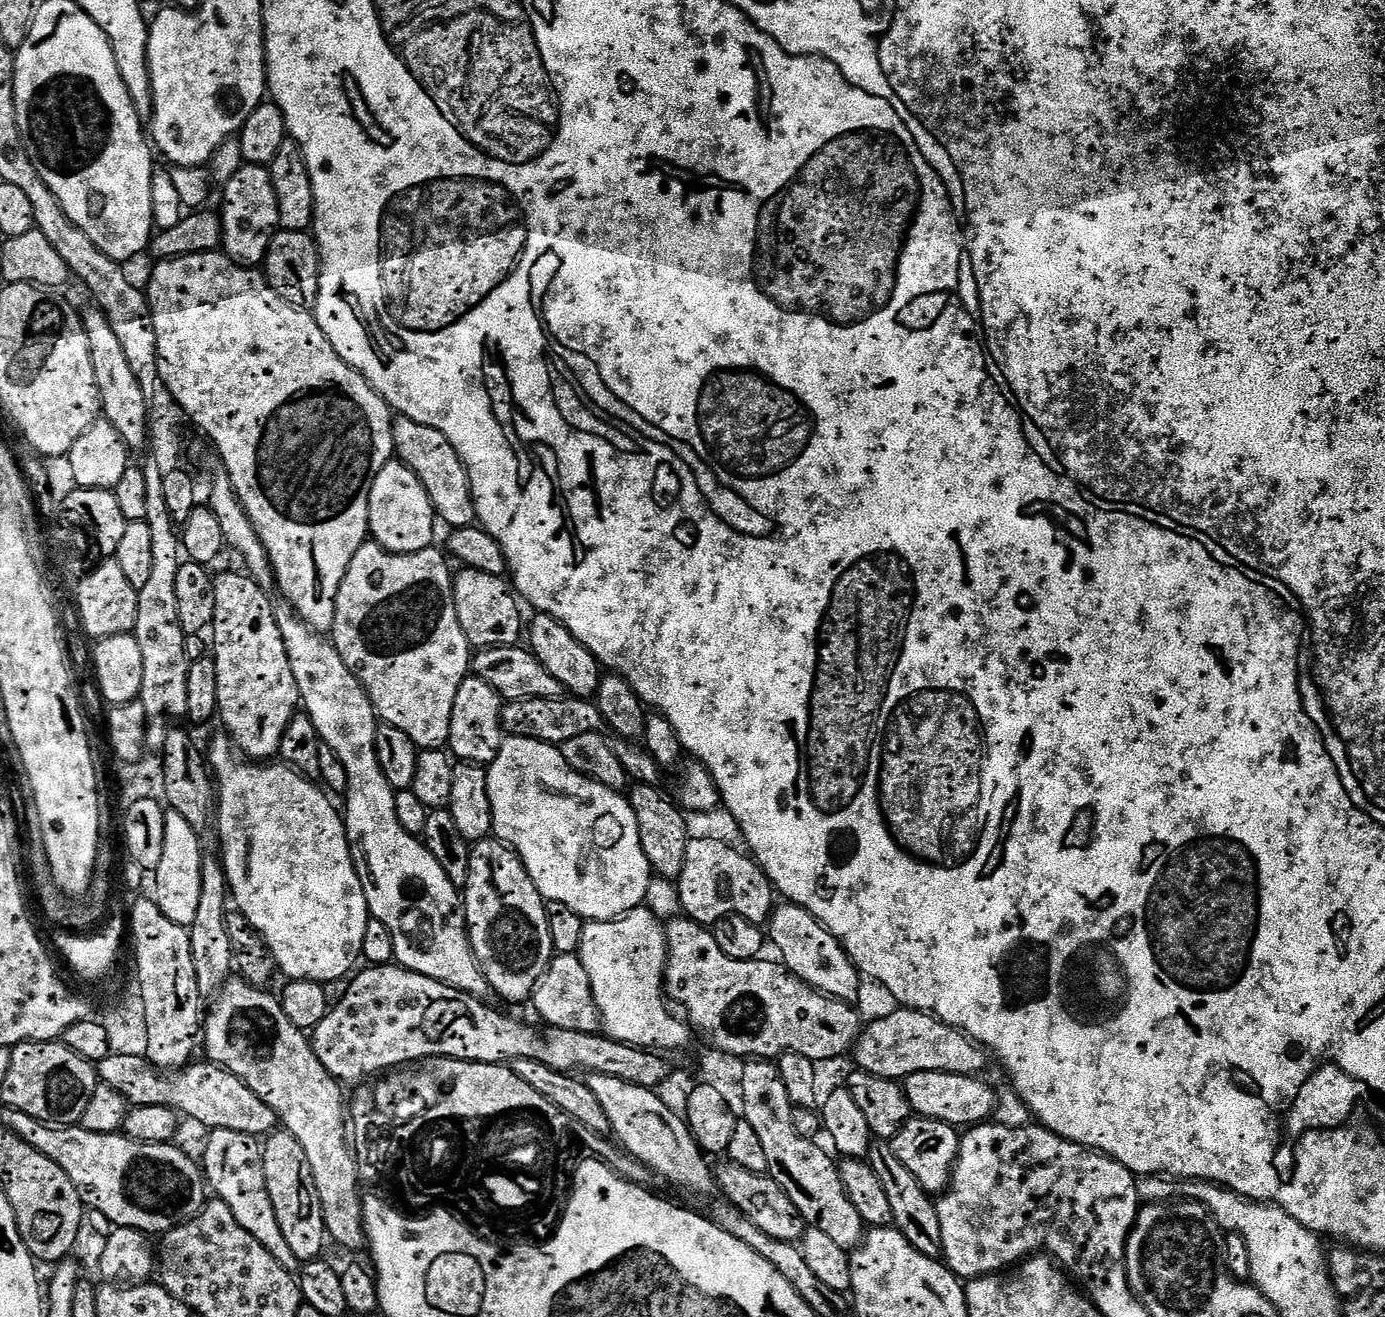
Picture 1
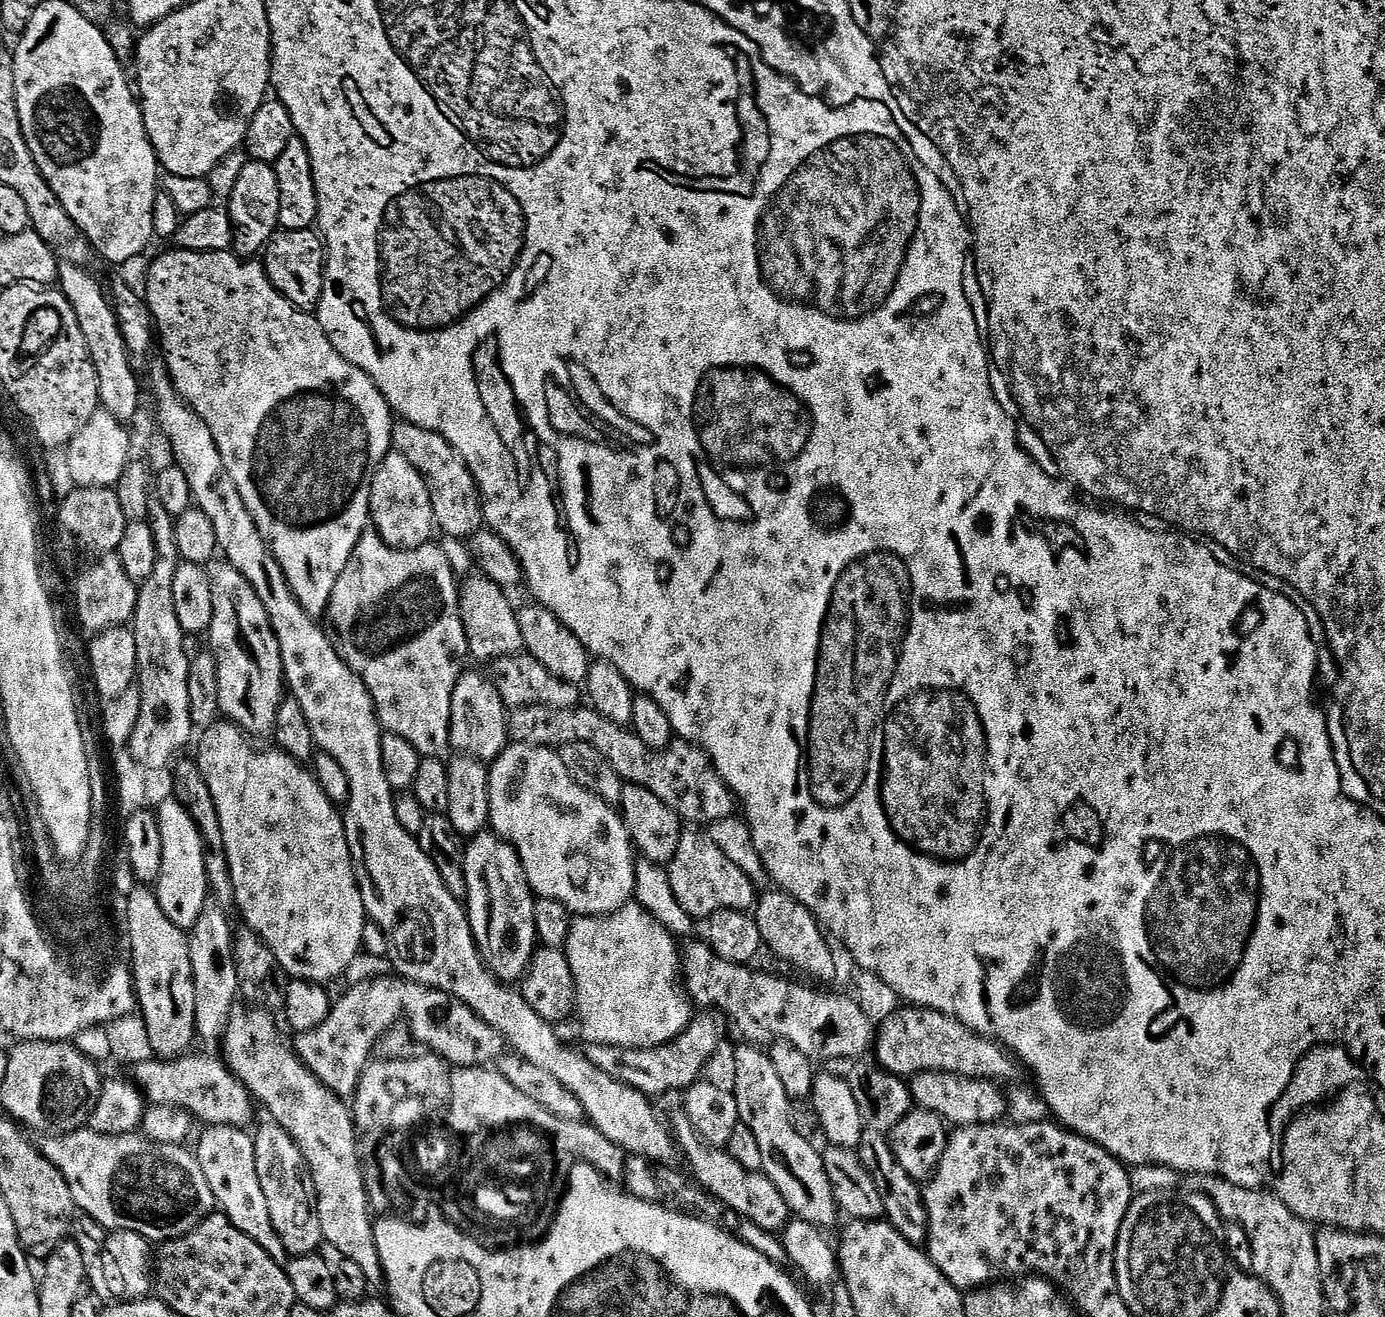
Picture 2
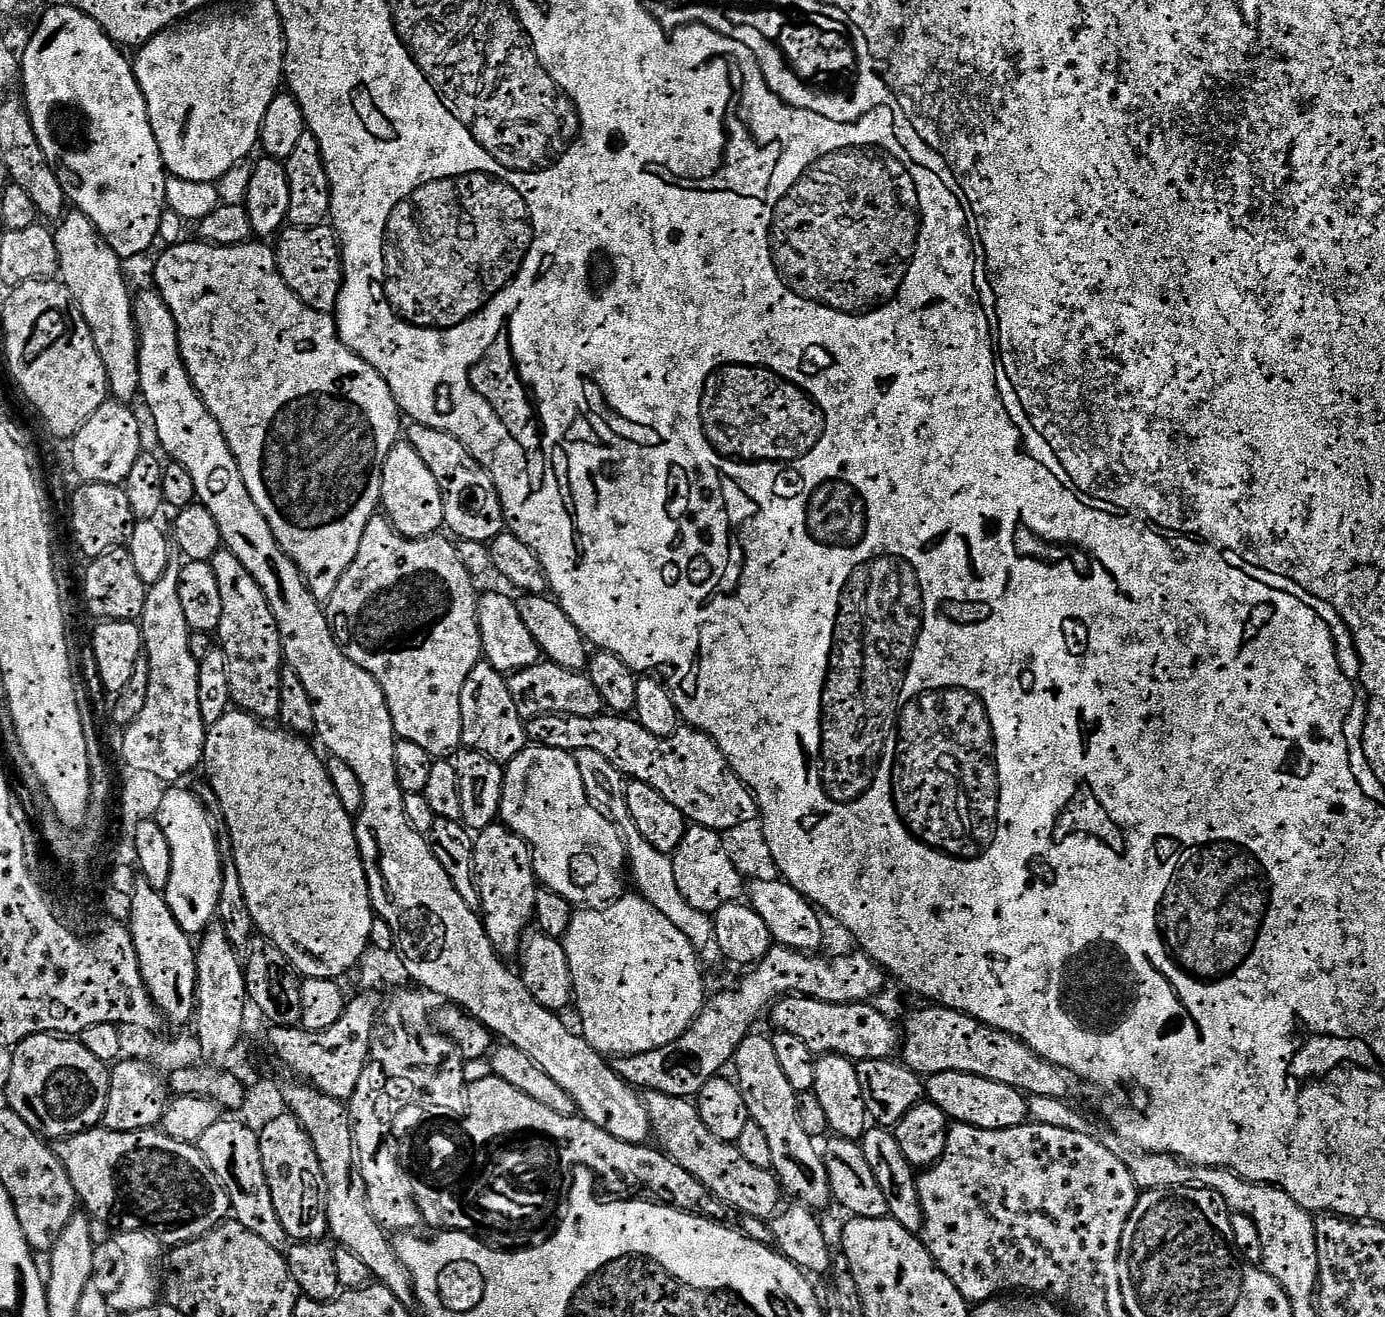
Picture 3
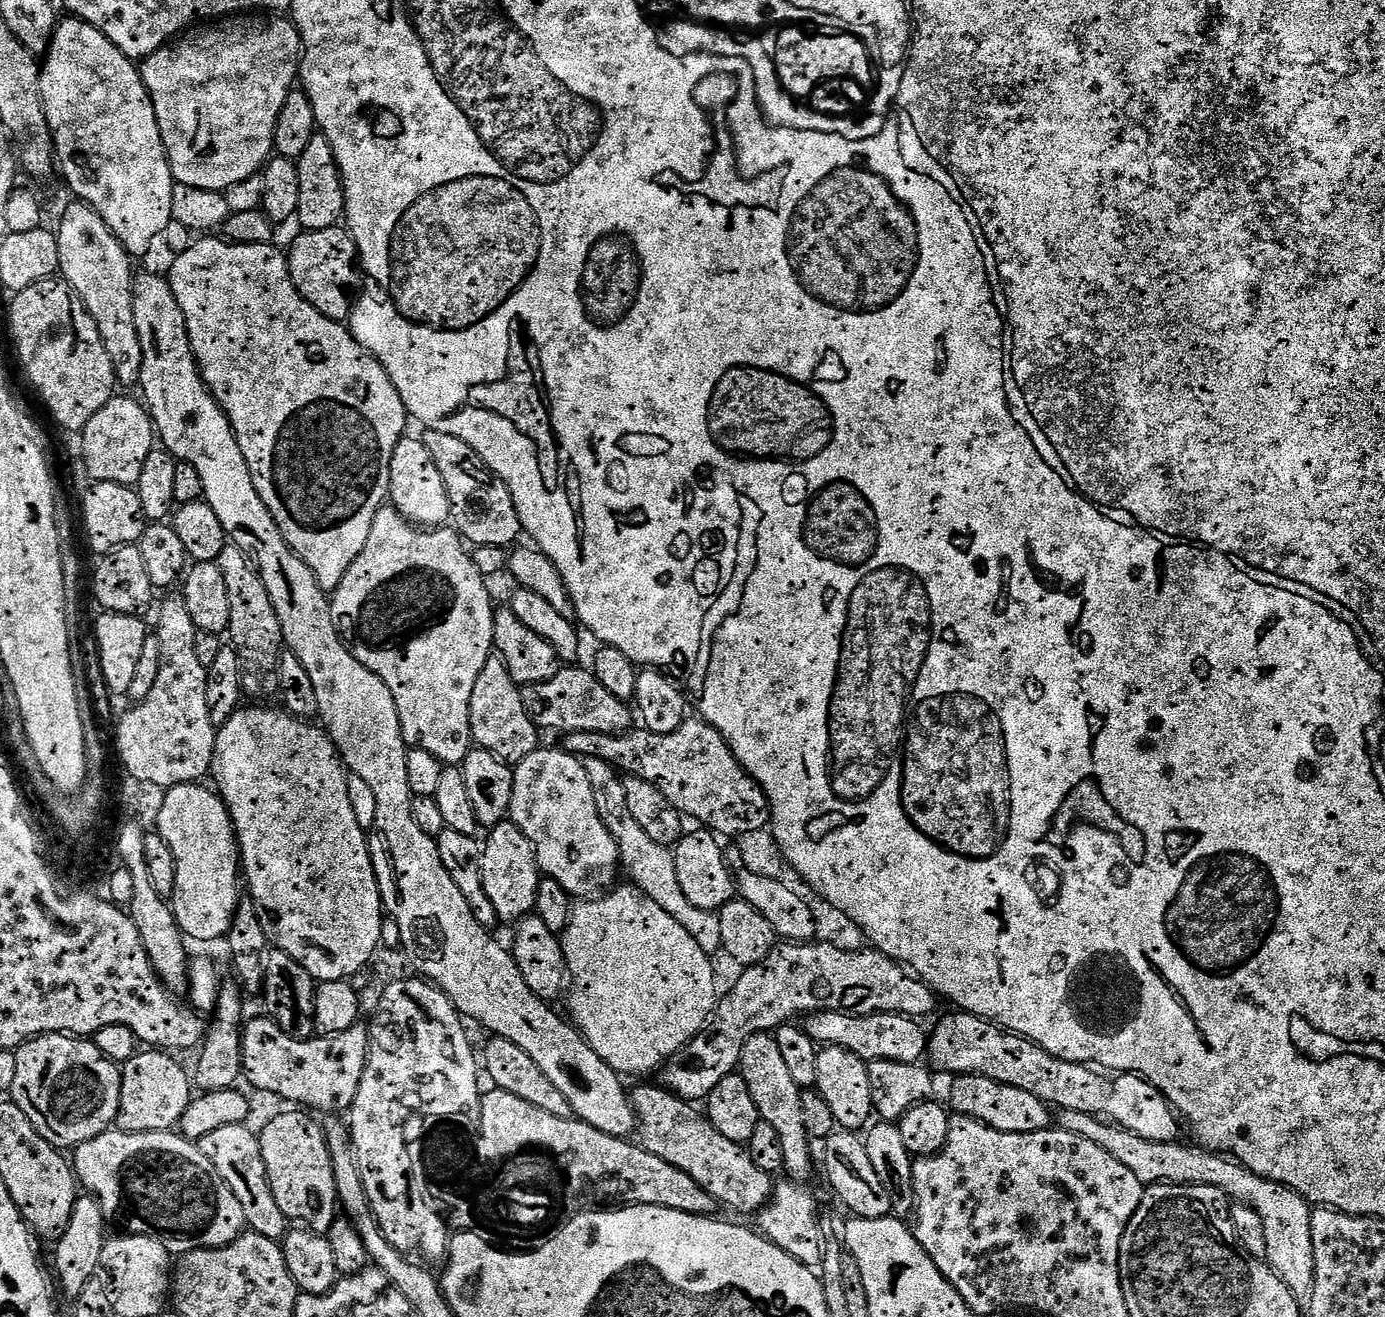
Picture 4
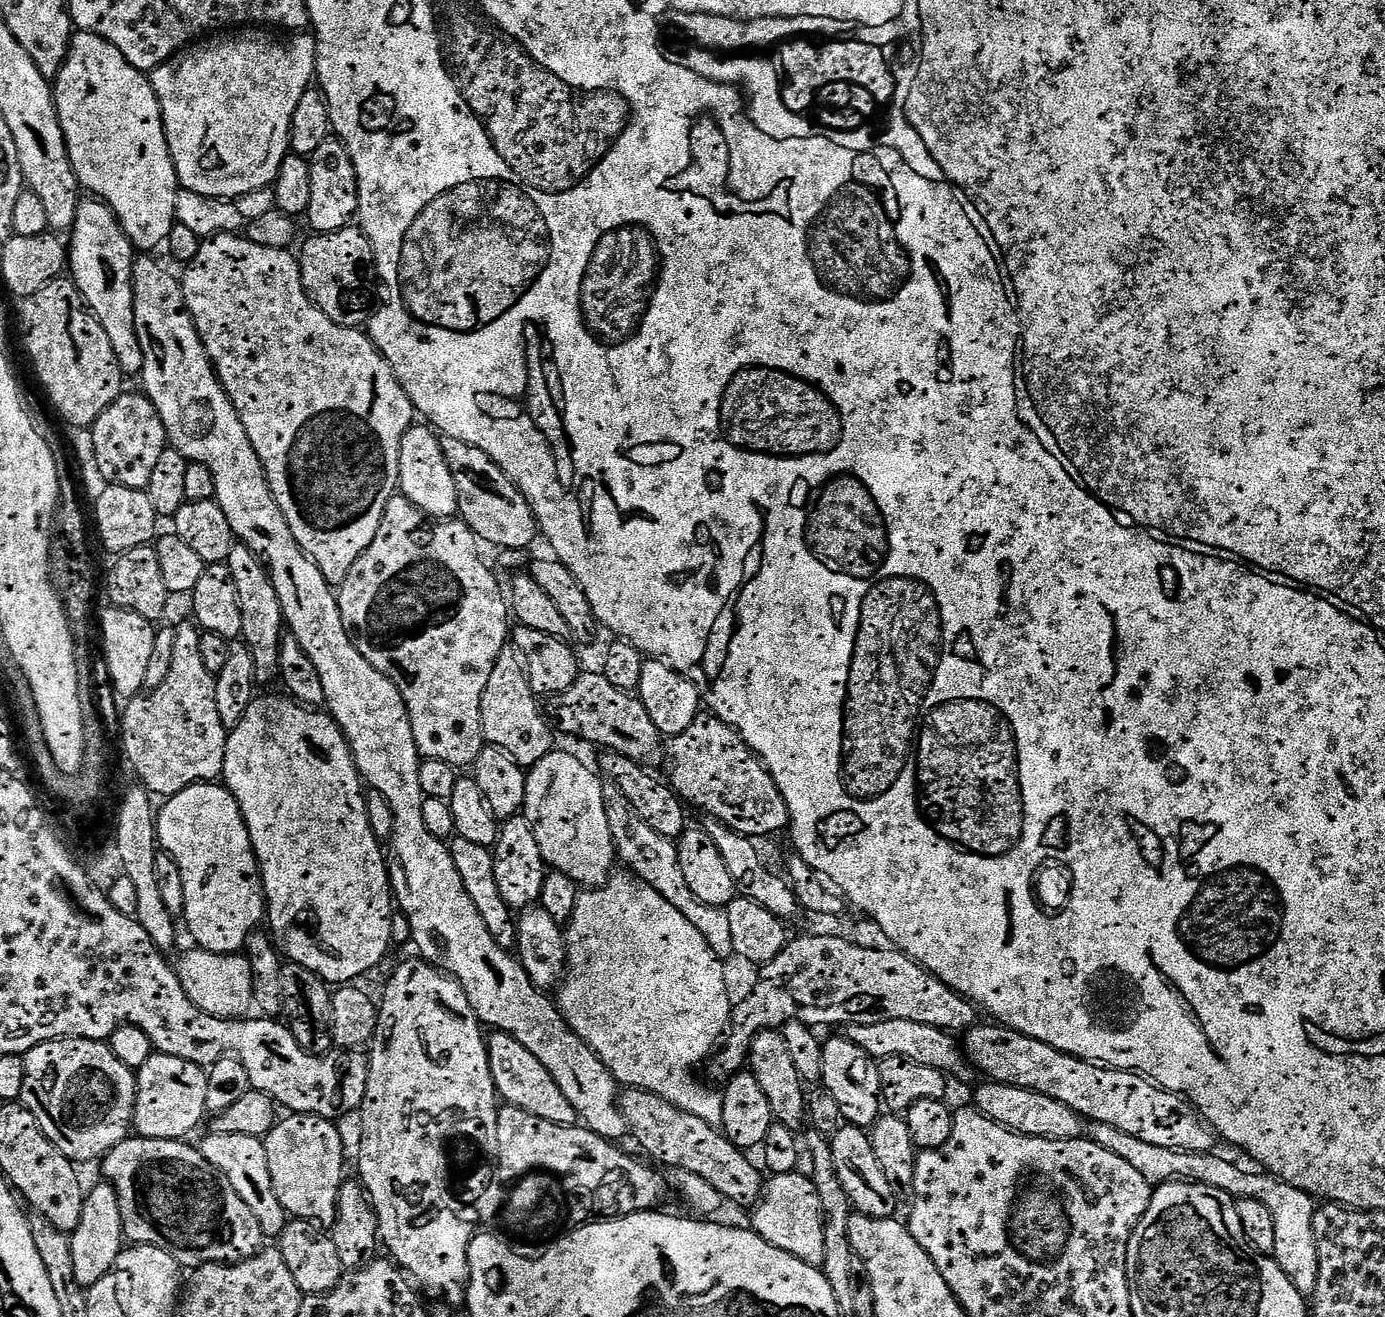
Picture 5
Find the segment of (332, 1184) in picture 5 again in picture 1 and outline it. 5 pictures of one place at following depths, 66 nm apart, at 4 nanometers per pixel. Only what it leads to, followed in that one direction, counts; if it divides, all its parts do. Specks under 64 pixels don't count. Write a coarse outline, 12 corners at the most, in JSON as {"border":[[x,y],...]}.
{"border":[[289,1132],[263,1141],[266,1190],[294,1258],[326,1245],[306,1150]]}

